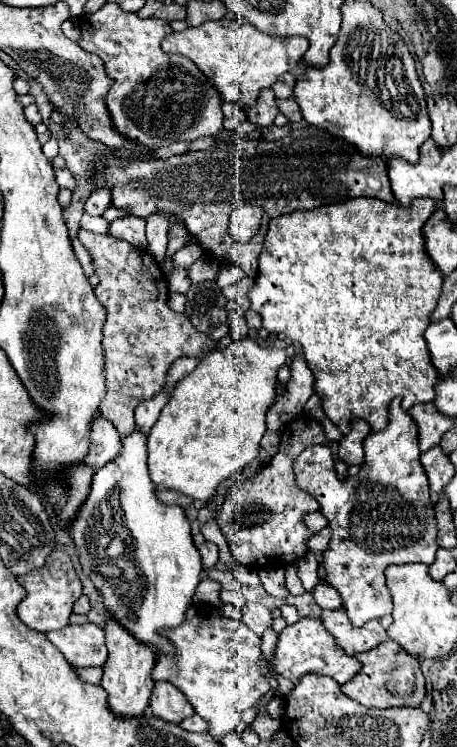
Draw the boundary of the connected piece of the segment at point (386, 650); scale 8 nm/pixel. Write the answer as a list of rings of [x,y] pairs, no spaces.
[[[385,640],[365,654],[357,654],[363,662],[363,670],[341,686],[343,694],[357,700],[367,708],[391,708],[391,706],[419,706],[425,696],[425,680],[419,668],[419,660],[405,654],[393,640]]]

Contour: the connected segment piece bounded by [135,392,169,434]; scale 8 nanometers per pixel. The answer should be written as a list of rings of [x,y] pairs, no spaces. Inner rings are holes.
[[[161,392],[155,398],[145,400],[143,404],[139,404],[139,408],[135,410],[135,422],[137,422],[137,426],[141,426],[145,430],[145,434],[151,430],[151,426],[159,418],[159,412],[165,406],[167,400],[169,400],[169,396],[165,392]]]

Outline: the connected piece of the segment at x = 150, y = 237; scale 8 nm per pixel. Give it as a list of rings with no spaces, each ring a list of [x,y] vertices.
[[[159,214],[147,216],[147,252],[161,262],[167,252],[167,226],[169,220]]]

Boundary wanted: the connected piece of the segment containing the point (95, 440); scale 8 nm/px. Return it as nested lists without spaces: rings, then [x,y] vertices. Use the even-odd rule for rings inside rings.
[[[101,412],[97,416],[93,416],[89,442],[91,442],[89,454],[85,456],[85,462],[89,466],[93,466],[95,470],[99,470],[105,462],[111,462],[113,458],[117,458],[121,452],[119,434],[117,434],[115,426],[103,418]]]

